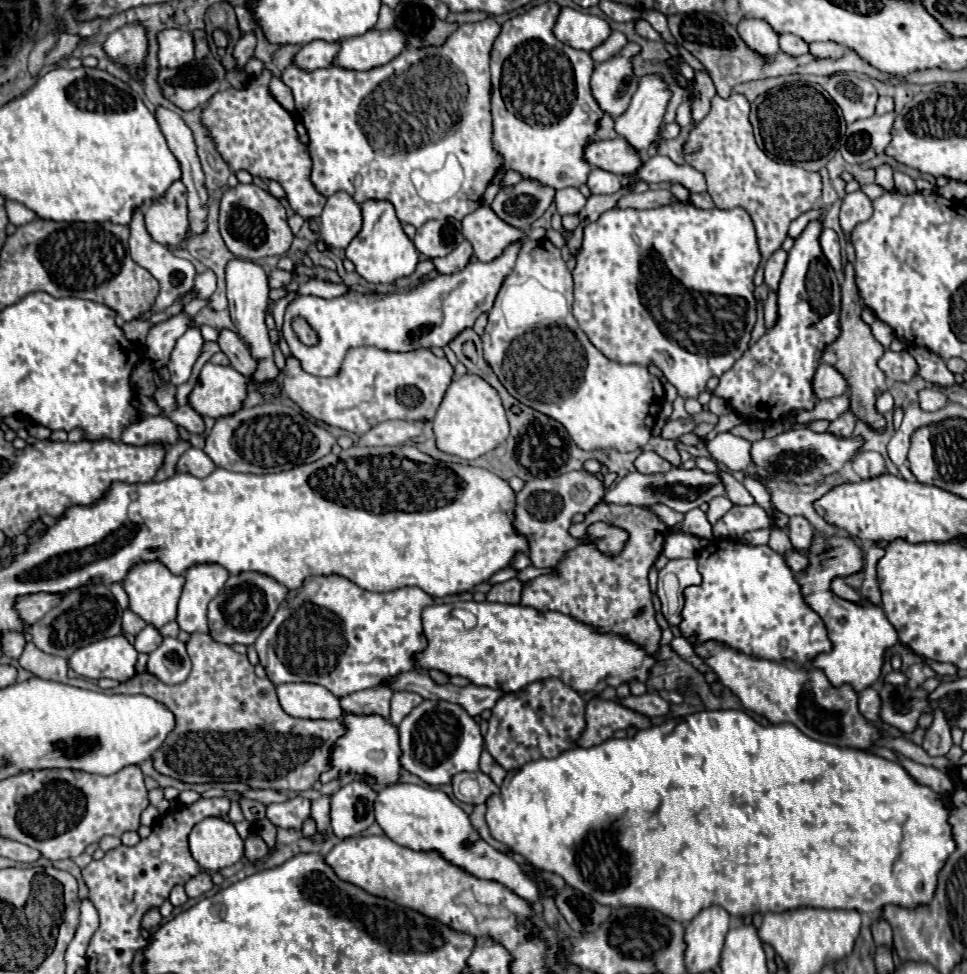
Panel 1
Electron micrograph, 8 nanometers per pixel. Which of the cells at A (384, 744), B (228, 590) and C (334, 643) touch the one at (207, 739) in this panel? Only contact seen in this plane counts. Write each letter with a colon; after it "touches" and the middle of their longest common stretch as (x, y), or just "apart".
A: touches (332, 746)
B: touches (218, 640)
C: touches (271, 681)

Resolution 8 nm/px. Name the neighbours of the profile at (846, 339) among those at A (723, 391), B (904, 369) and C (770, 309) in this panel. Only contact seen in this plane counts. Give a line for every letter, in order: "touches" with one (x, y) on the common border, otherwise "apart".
A: touches (835, 339)
B: touches (880, 368)
C: apart

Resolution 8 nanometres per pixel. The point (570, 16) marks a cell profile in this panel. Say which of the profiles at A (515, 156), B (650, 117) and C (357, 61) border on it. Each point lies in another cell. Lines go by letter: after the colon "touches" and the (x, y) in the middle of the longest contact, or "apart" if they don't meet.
A: touches (561, 40)
B: apart
C: apart

